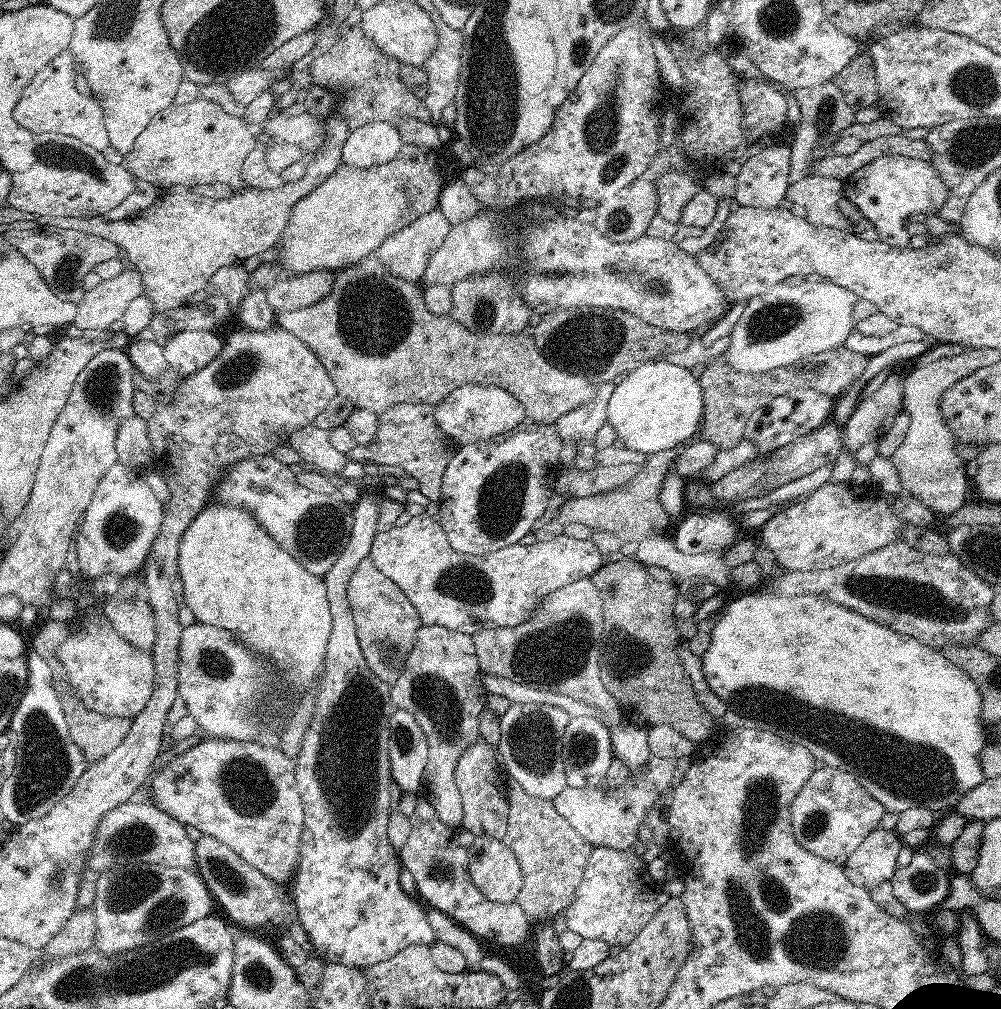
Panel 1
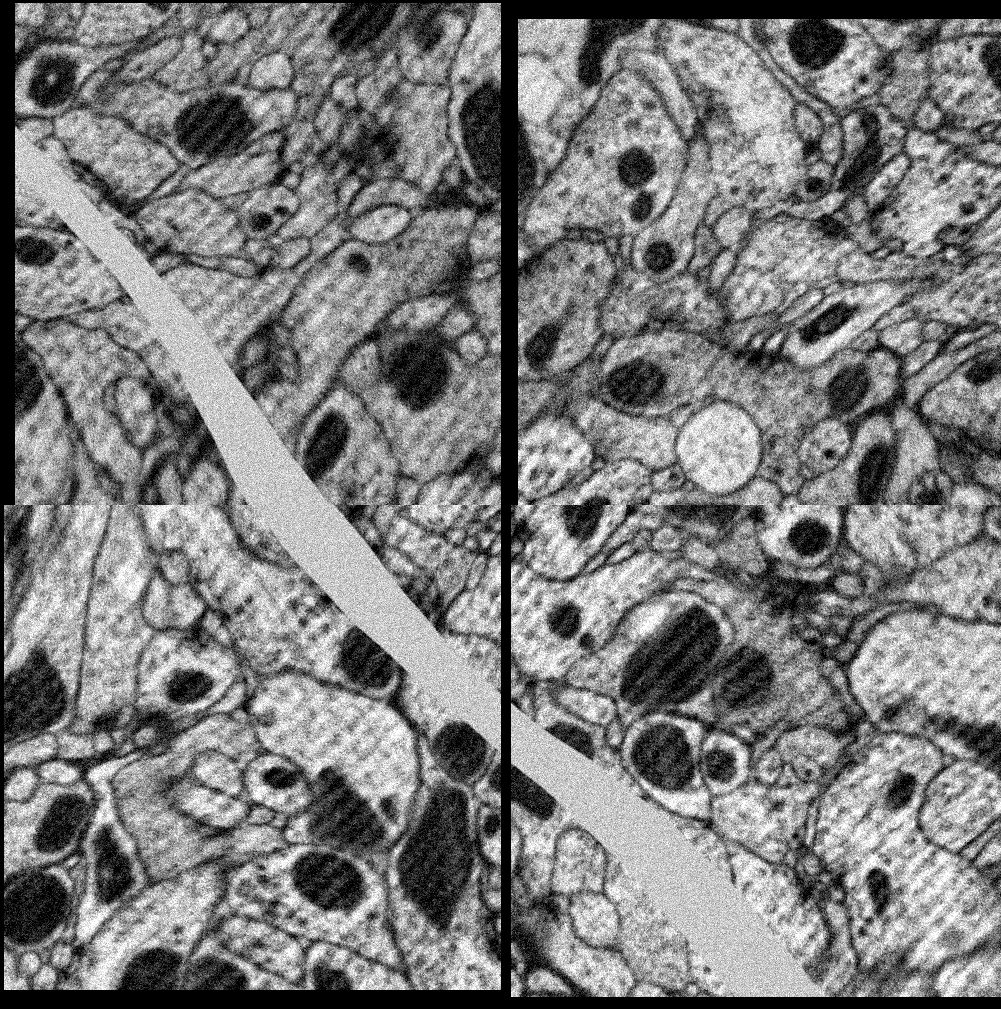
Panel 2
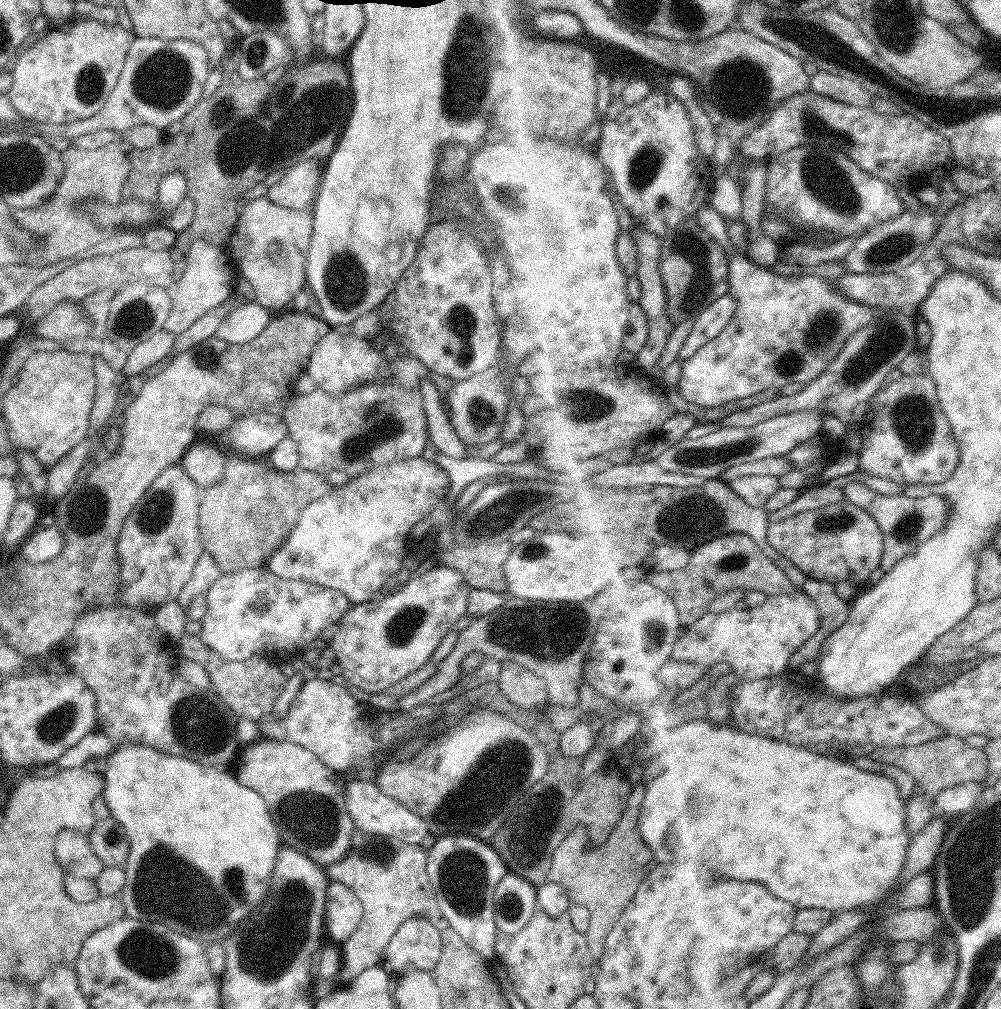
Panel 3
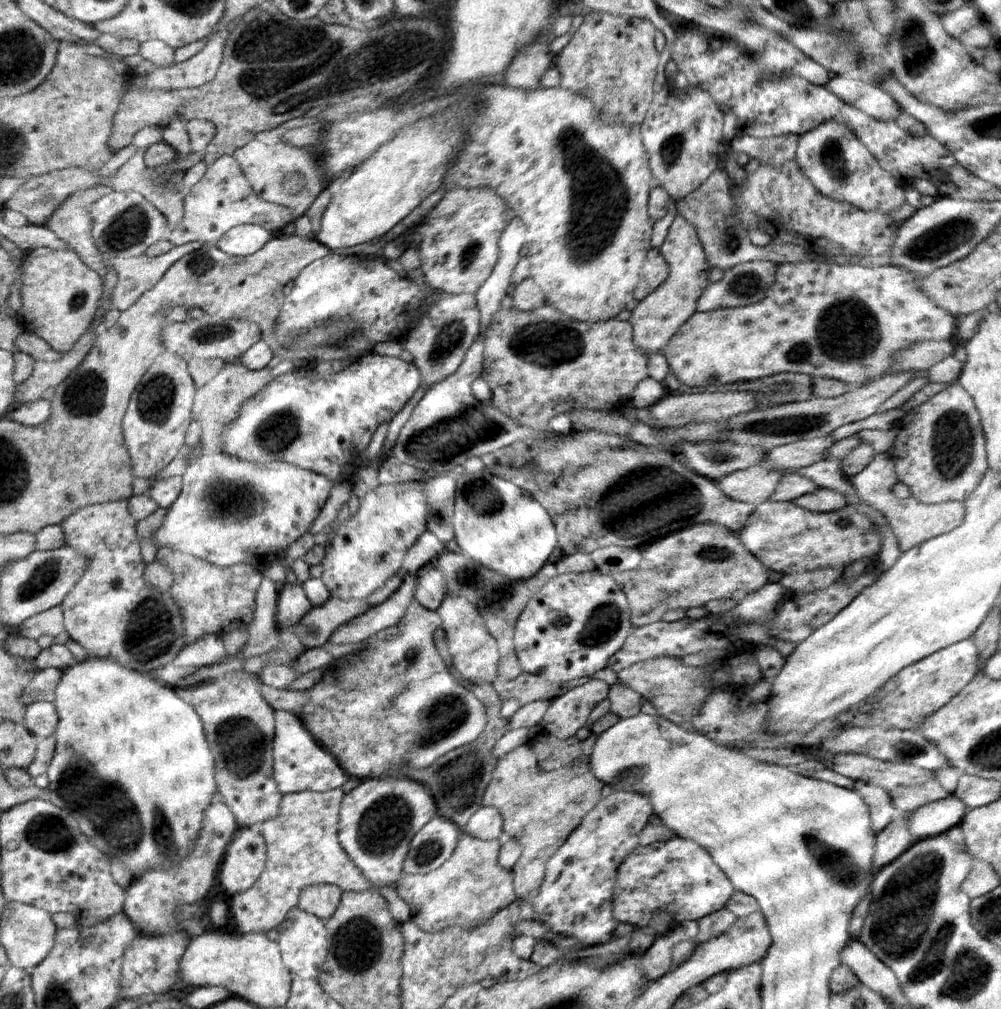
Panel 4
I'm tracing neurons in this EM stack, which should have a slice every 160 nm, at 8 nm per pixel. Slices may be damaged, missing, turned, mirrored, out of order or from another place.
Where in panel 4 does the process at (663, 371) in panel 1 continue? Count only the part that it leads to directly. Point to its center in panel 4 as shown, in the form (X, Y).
(503, 527)

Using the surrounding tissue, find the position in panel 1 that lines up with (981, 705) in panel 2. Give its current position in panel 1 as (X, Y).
(848, 707)

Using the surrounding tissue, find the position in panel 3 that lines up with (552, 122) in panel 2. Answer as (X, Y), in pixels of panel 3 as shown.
(395, 245)

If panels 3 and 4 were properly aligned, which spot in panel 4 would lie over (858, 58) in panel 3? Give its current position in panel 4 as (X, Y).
(871, 61)

